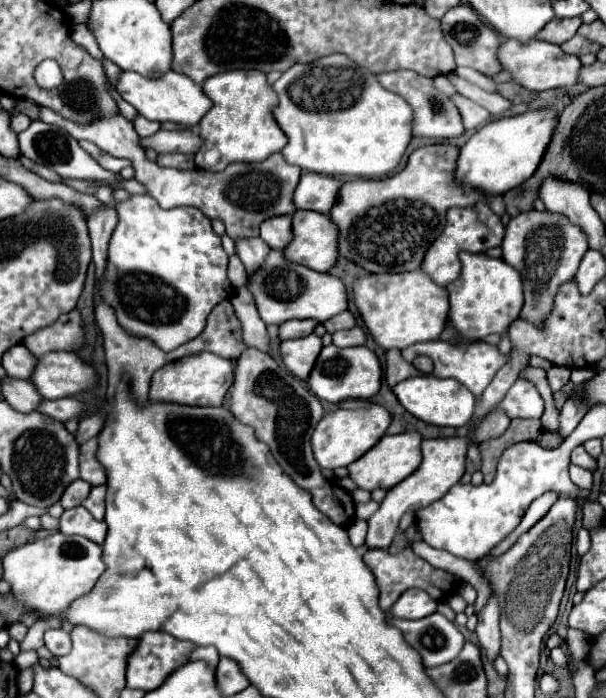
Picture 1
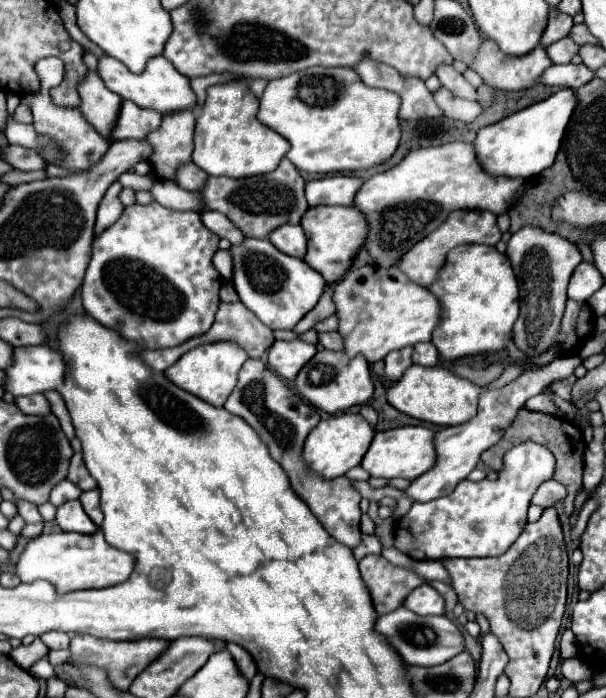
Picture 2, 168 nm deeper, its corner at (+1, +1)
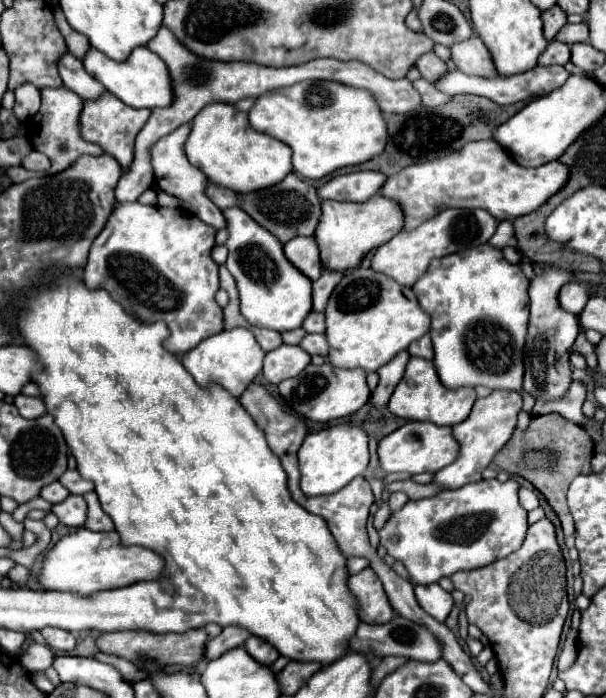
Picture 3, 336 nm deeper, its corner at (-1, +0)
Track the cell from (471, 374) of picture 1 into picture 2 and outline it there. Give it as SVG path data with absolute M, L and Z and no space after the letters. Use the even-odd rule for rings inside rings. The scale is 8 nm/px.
M400 348L400 350L390 352L390 354L384 358L384 364L386 364L386 368L384 368L386 380L390 380L390 382L398 382L398 380L400 380L402 372L412 366L412 360L410 360L412 350L414 350L414 348Z

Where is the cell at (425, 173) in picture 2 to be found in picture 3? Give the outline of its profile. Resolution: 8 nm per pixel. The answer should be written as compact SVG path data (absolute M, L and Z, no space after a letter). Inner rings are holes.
M488 139L464 145L458 153L448 153L438 161L424 161L404 167L386 181L380 193L402 205L406 213L404 231L410 231L430 221L444 207L486 209L498 221L532 213L556 195L566 185L568 177L570 169L562 161L550 161L540 167L526 169L518 165L502 145Z

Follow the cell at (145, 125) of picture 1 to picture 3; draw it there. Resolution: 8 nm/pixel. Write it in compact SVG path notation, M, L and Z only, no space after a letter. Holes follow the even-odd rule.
M102 93L98 99L84 101L82 113L80 113L80 135L96 143L104 149L104 153L112 155L124 169L130 165L134 157L134 139L138 131L144 127L144 123L150 117L150 109L130 109L128 105L122 105L118 97L110 97L110 93Z

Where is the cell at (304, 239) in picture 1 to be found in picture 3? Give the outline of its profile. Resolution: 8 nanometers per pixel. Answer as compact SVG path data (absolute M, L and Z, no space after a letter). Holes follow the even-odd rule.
M380 193L370 197L366 203L342 203L326 199L322 201L322 217L314 239L320 247L322 265L326 269L346 271L350 267L356 267L368 251L390 241L396 233L402 231L402 227L404 227L402 207L398 205L398 201L384 197Z

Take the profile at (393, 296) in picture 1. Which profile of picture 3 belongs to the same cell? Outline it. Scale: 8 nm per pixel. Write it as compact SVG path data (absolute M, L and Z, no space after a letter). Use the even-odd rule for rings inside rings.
M356 267L344 273L330 295L324 315L324 335L330 345L328 363L336 369L378 371L430 327L430 317L418 305L414 291L382 273L374 273L370 267Z

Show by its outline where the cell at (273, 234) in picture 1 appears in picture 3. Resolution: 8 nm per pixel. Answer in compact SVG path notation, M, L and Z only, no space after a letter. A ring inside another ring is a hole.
M296 237L284 245L286 259L308 279L316 281L322 273L320 253L314 237Z

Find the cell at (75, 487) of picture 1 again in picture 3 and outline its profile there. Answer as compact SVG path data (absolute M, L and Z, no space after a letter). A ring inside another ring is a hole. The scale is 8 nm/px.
M56 481L56 483L50 483L46 485L42 491L40 491L40 497L46 499L48 503L58 503L58 501L64 501L70 493L66 493L66 489Z

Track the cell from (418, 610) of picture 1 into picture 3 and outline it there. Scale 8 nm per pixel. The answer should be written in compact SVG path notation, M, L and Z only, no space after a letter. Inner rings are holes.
M438 583L434 585L416 585L416 599L420 603L420 607L432 615L434 619L438 621L444 621L448 617L448 613L452 611L452 605L454 605L454 599L452 599L452 593L444 591Z

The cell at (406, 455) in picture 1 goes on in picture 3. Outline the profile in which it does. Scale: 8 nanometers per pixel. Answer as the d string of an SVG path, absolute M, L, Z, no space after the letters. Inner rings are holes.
M408 421L400 429L392 431L378 443L378 457L380 467L386 473L400 473L406 471L414 473L436 473L442 467L450 465L458 457L458 441L452 435L452 427L438 427L430 421Z

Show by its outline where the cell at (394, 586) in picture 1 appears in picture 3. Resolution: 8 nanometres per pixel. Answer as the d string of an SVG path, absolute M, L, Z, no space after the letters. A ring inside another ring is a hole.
M368 567L348 577L348 589L360 599L360 621L372 625L384 625L392 619L392 607L384 595L382 583L376 573Z

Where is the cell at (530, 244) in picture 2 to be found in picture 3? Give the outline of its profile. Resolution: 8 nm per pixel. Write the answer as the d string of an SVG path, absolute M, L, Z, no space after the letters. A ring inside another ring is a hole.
M542 267L542 277L536 275L530 283L530 329L526 339L526 373L524 373L524 391L530 393L536 401L556 401L564 397L572 383L570 371L570 347L578 335L578 319L576 315L566 313L558 305L558 287L572 279L572 273L566 269L554 267L554 271L546 271Z

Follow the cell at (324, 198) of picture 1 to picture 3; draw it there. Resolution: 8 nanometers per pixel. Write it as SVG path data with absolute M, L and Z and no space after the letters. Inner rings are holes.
M356 171L356 173L348 173L348 175L338 175L338 177L330 179L318 191L318 195L322 199L364 203L382 189L386 179L388 177L378 171Z

